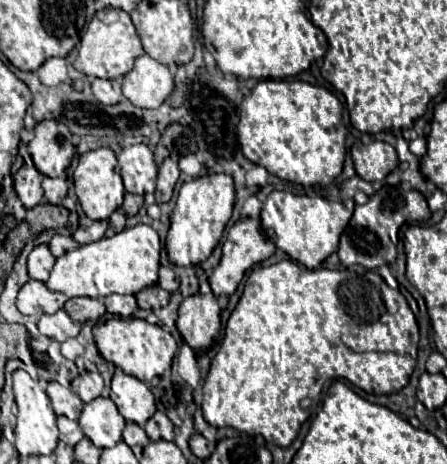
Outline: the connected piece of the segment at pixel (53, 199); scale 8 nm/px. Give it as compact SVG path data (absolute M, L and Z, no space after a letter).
M64 177L58 178L45 178L42 181L42 188L45 190L45 200L49 204L61 204L63 198L67 196L68 184L67 179Z

